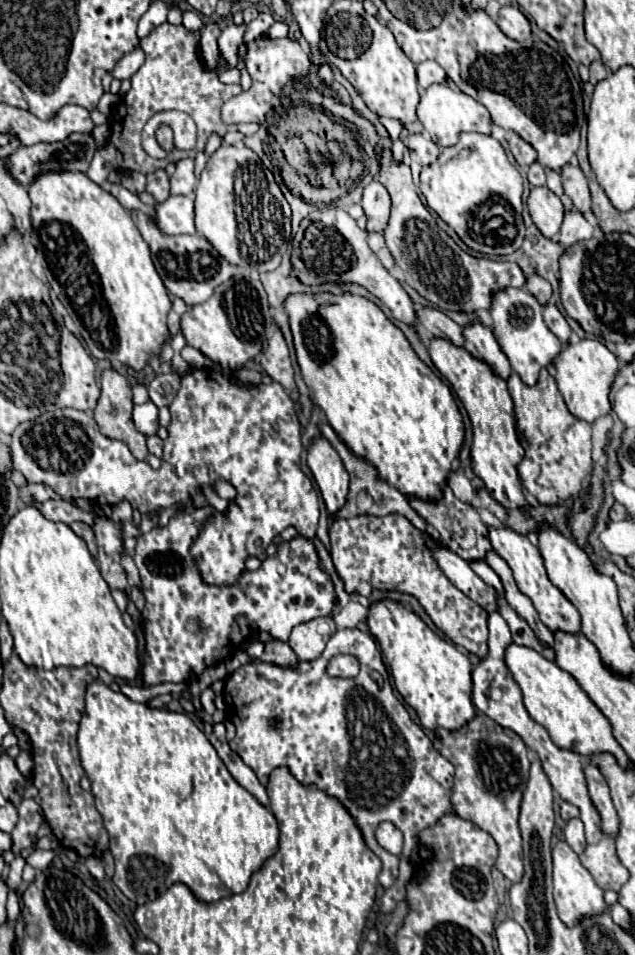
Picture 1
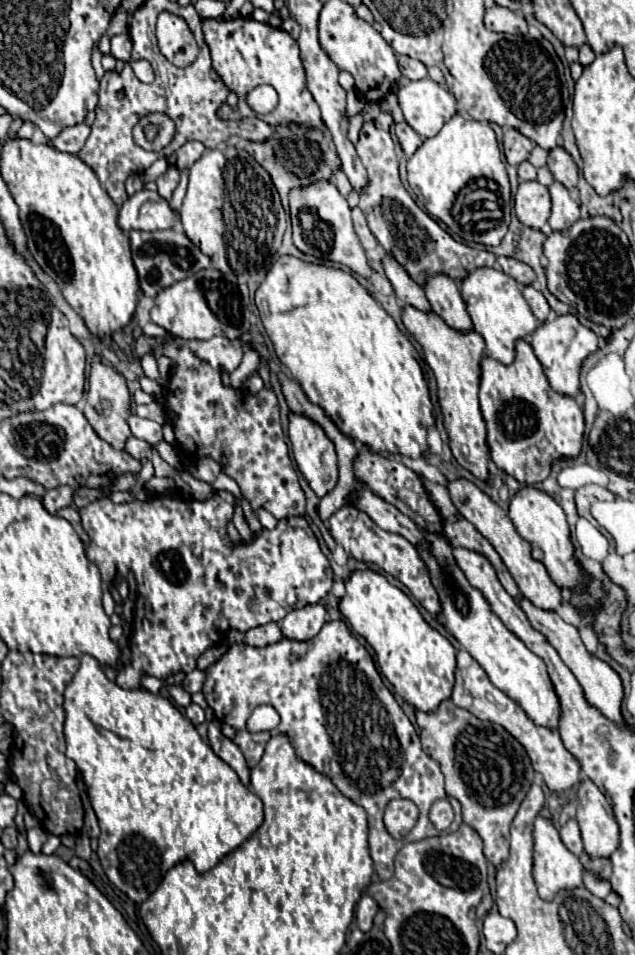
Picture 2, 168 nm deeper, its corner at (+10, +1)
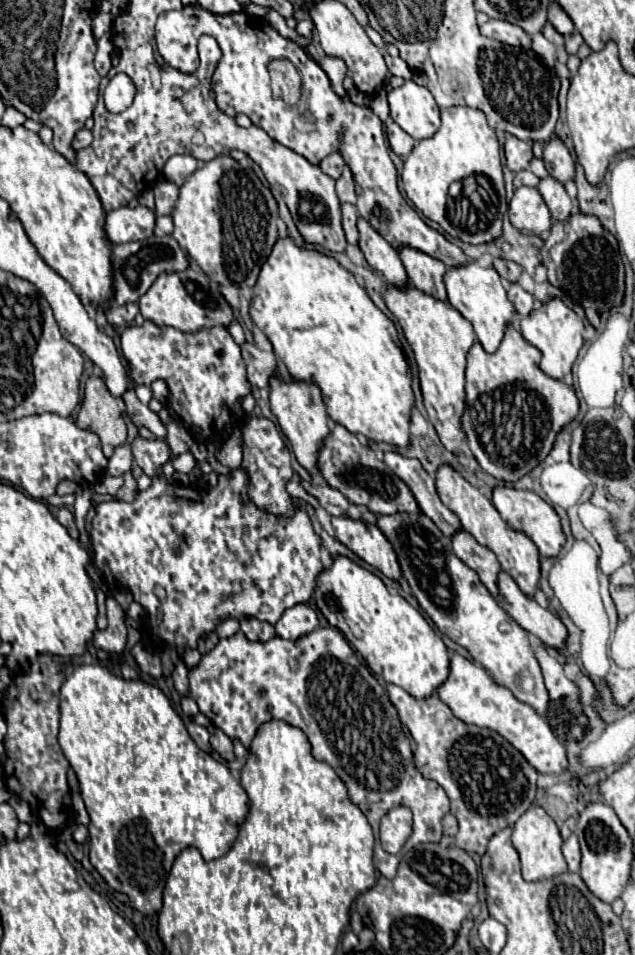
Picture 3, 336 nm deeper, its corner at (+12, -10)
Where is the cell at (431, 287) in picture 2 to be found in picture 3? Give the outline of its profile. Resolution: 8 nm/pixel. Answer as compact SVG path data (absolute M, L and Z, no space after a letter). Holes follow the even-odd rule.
M403 247L399 251L401 255L401 261L407 269L407 275L409 275L409 281L415 289L439 299L439 301L447 301L447 289L445 289L445 273L447 273L447 267L417 251L417 249L409 249L409 247Z

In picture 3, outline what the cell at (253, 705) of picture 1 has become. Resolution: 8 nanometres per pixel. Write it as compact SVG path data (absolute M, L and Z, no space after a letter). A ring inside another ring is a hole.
M319 627L309 637L301 637L301 641L285 641L281 637L273 637L273 641L267 643L251 643L241 631L229 639L221 639L213 651L201 657L201 663L197 669L189 671L189 685L191 685L191 699L197 701L199 711L211 719L213 725L217 725L225 735L237 737L245 749L251 749L251 741L257 735L259 727L269 721L285 721L297 729L301 729L307 735L307 741L311 745L311 753L315 759L325 761L333 767L337 777L345 783L349 799L365 813L369 819L369 825L373 827L375 835L375 855L373 863L375 869L387 877L393 879L399 867L401 857L385 853L379 845L379 821L381 817L391 809L399 805L407 805L413 809L413 837L411 847L419 843L439 843L443 837L443 825L441 819L449 813L449 799L441 785L437 785L431 779L425 779L415 763L411 753L411 743L407 735L403 733L403 727L399 725L397 709L389 699L385 699L387 691L379 685L379 681L371 675L367 665L359 661L355 651L345 641L343 633L339 629L331 627ZM289 657L297 657L301 667L299 671L291 671L287 665Z

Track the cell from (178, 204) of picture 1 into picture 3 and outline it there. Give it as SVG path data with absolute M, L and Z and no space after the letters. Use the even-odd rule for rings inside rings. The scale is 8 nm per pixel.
M121 207L113 213L107 213L105 217L105 233L107 239L117 243L129 243L129 241L143 241L153 235L155 231L155 211L149 207Z

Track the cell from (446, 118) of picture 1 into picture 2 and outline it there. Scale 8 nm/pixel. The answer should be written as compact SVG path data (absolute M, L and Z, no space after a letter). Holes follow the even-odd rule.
M431 78L405 82L397 90L397 100L407 124L423 138L435 136L457 112L455 98Z

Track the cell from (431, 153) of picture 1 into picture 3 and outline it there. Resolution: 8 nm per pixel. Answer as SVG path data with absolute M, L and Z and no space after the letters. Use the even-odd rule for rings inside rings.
M389 123L387 125L387 139L389 139L389 145L393 149L393 153L397 153L399 157L407 157L413 147L415 147L415 139L409 137L399 125L395 123Z

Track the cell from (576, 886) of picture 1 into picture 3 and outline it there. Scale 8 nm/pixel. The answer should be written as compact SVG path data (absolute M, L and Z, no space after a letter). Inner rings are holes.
M531 807L527 813L521 815L521 819L513 827L513 845L519 851L521 857L521 869L523 869L523 879L525 881L547 881L551 877L567 873L567 863L561 853L561 835L555 825L555 821L541 809L541 807Z

